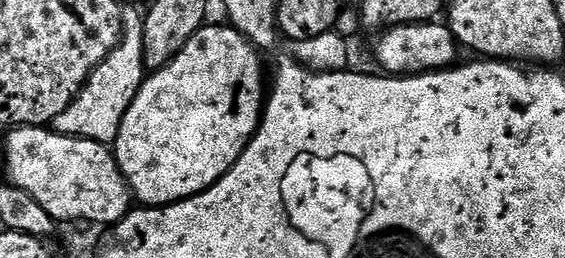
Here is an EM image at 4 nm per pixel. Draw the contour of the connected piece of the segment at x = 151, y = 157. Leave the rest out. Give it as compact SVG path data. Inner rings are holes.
M205 26L186 42L184 49L165 68L157 68L138 90L114 145L116 165L135 199L149 208L177 204L179 200L205 192L238 162L260 126L266 103L266 76L260 65L261 53L231 26Z

